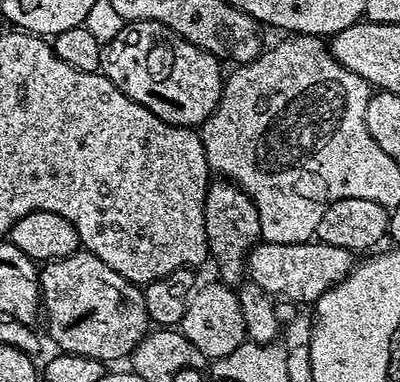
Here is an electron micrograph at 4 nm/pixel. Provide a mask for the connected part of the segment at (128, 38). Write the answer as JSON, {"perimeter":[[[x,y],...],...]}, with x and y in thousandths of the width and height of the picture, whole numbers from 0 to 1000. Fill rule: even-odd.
{"perimeter":[[[383,52],[318,55],[295,94],[250,141],[250,188],[275,215],[285,215],[285,225],[295,225],[305,246],[323,251],[418,325],[440,325],[450,335],[488,338],[530,301],[550,262],[550,243],[560,236],[563,202],[550,199],[550,175],[553,160],[528,136],[465,110],[435,79]]]}

